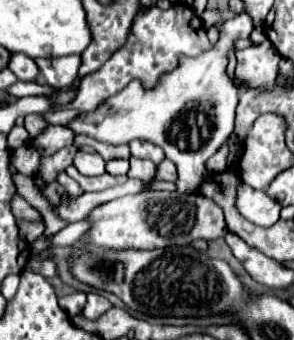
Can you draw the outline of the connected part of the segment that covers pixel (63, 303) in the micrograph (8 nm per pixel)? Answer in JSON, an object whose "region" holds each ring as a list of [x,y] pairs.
{"region":[[[73,292],[73,294],[67,294],[67,296],[61,296],[59,298],[59,306],[61,306],[61,310],[65,310],[71,318],[73,316],[77,316],[77,314],[81,314],[81,310],[83,310],[83,306],[85,306],[85,294],[83,292]]]}

